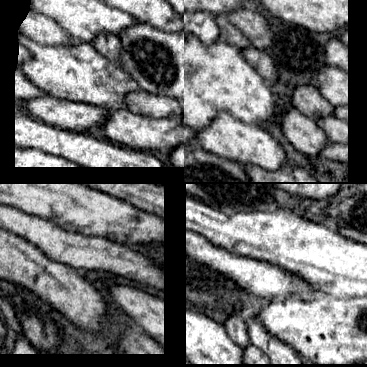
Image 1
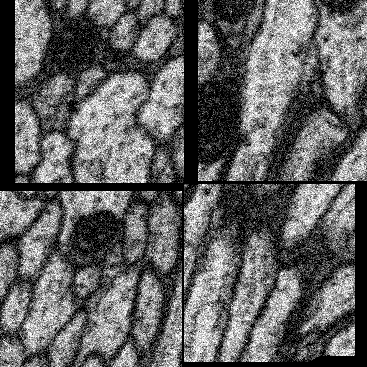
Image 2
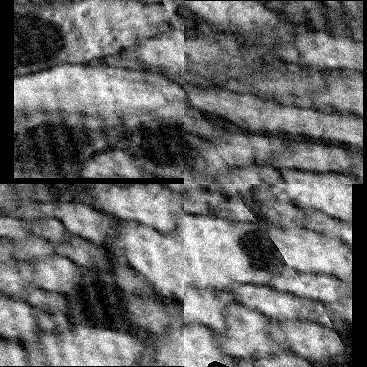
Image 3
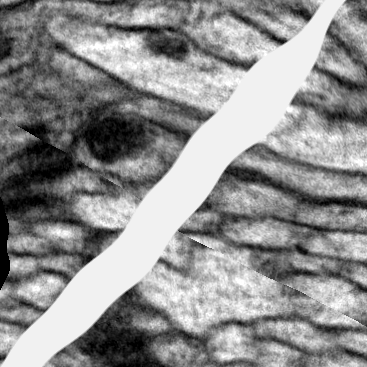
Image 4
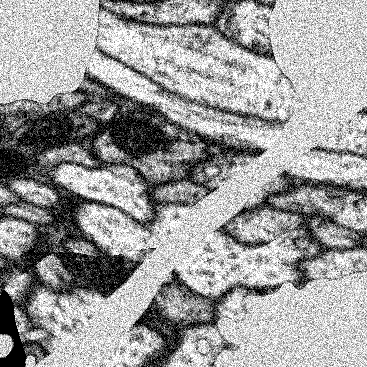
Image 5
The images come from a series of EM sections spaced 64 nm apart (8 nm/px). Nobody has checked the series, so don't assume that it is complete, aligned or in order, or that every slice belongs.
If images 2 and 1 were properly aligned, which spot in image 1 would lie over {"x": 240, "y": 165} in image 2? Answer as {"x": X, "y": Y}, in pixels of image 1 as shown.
{"x": 199, "y": 214}

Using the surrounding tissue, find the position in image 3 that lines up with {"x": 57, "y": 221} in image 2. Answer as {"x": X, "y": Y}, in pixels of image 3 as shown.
{"x": 258, "y": 288}

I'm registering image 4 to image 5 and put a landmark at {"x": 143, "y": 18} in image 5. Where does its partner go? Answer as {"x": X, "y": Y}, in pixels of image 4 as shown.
{"x": 110, "y": 18}

